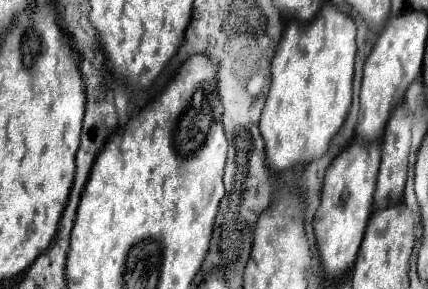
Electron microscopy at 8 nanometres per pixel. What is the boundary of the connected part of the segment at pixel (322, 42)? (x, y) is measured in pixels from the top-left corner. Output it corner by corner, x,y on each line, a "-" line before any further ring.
329,2
301,34
297,34
297,22
285,28
271,62
271,88
259,124
269,172
277,174
291,166
309,164
329,150
331,138
343,126
351,108
355,34
355,22

